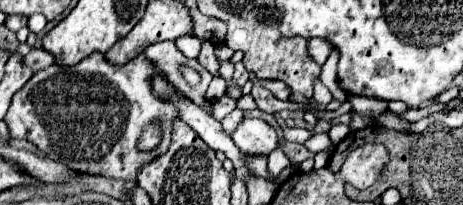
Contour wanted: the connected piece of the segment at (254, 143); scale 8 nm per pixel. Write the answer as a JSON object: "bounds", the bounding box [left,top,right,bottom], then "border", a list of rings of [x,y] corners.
{"bounds":[230,116,278,154],"border":[[[248,116],[242,118],[242,122],[230,138],[238,148],[242,148],[242,152],[250,154],[270,154],[278,144],[278,136],[270,124],[266,124],[260,118]]]}

